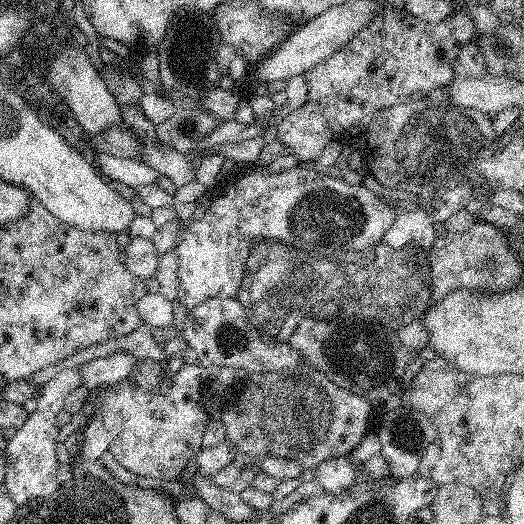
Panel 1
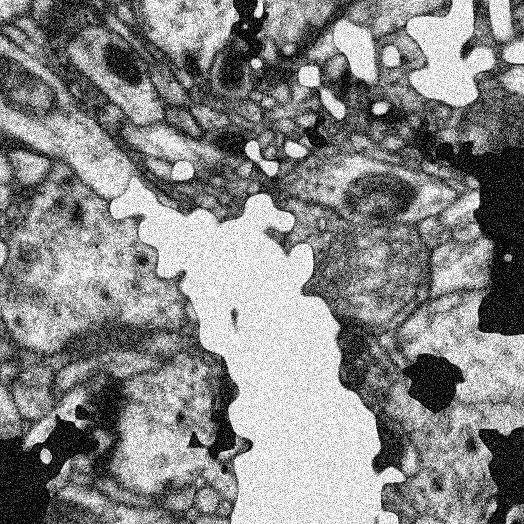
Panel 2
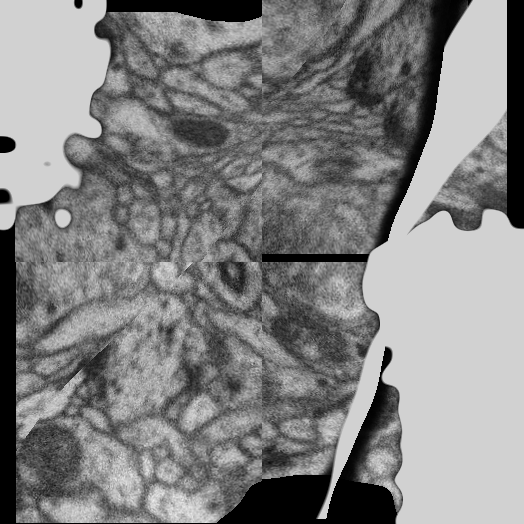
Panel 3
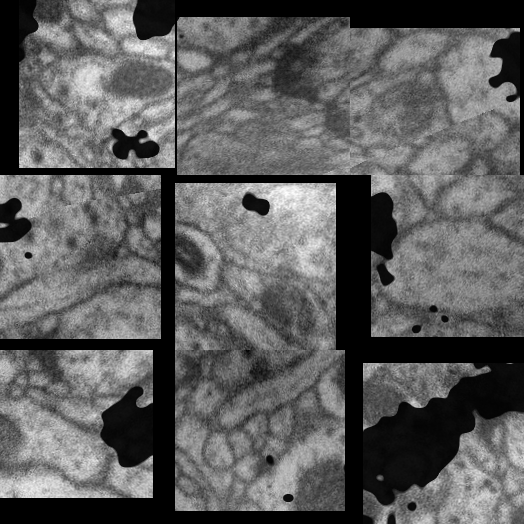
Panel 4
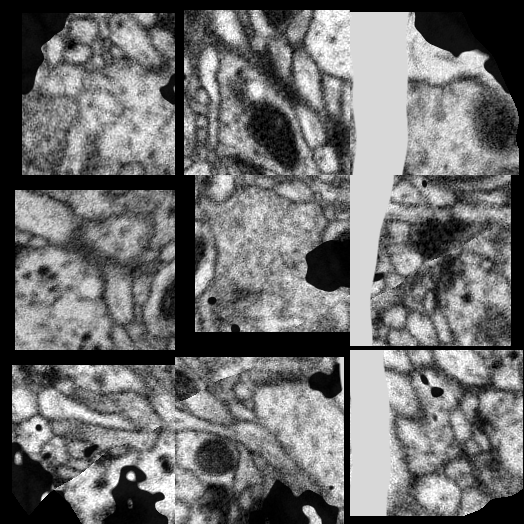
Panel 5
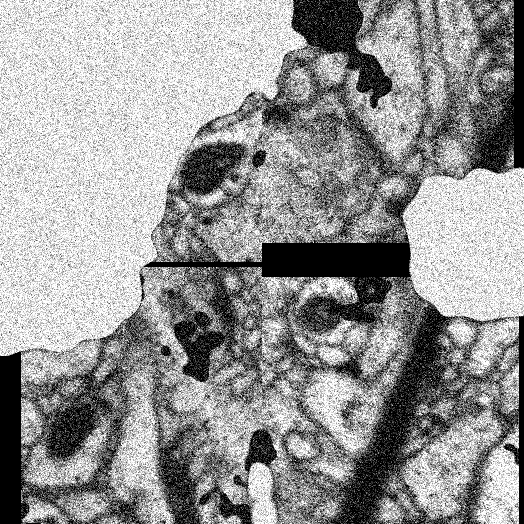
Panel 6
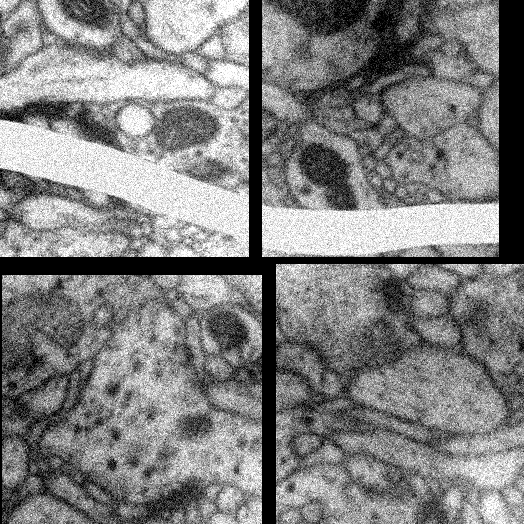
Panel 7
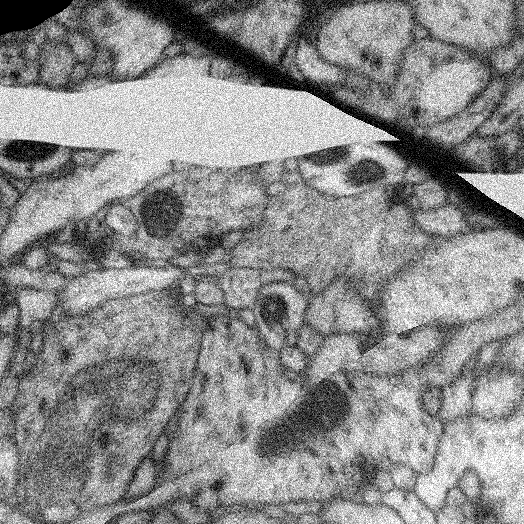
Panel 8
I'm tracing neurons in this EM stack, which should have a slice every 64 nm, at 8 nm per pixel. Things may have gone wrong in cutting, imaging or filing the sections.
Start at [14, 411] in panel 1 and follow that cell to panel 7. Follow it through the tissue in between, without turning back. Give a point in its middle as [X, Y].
[138, 426]

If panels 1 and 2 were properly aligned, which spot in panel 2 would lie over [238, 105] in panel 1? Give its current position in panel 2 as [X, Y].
[275, 84]

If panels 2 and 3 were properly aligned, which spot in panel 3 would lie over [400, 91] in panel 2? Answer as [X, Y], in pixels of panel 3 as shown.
[384, 77]

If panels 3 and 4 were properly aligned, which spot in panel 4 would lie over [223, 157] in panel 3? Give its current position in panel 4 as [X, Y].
[170, 102]

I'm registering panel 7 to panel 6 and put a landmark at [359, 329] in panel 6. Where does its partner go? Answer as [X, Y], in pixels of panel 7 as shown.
[221, 364]

